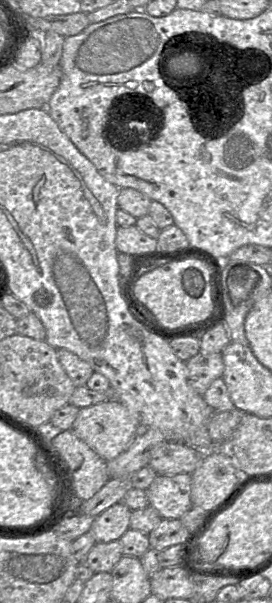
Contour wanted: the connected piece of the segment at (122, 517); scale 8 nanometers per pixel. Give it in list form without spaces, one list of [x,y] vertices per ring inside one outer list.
[[[118,502],[95,517],[90,532],[96,542],[119,540],[130,528],[132,510],[123,502]]]

